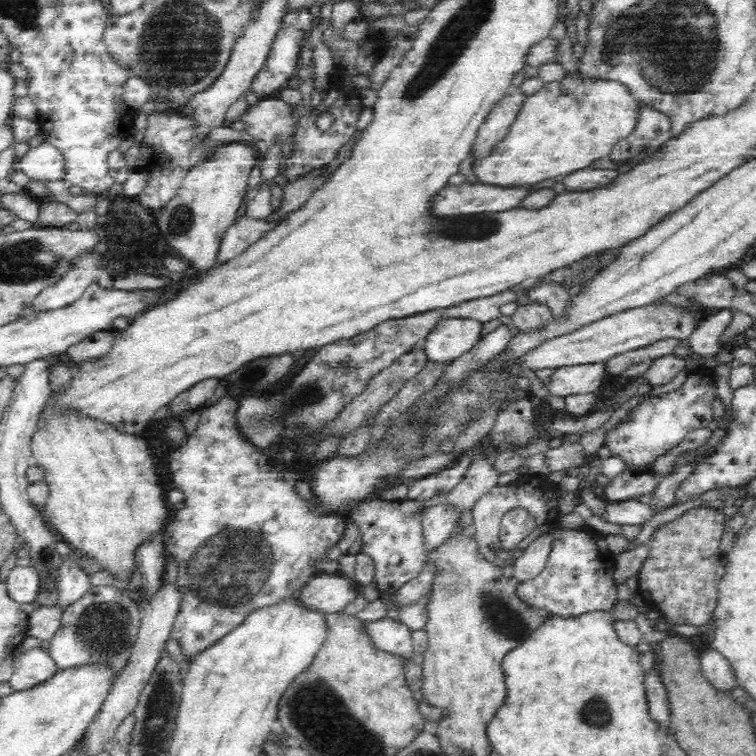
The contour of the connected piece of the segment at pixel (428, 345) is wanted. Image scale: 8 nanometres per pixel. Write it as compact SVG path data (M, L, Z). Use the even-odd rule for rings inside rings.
M440 317L421 340L424 356L432 361L452 361L480 338L481 326L482 322L473 318Z

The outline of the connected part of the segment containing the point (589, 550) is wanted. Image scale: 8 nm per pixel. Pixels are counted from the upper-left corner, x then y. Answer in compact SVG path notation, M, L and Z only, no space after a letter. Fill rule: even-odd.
M581 526L560 528L558 538L538 574L519 580L513 595L522 607L534 612L544 611L561 616L576 616L594 610L613 609L618 582L614 578L618 556L607 547L604 534Z

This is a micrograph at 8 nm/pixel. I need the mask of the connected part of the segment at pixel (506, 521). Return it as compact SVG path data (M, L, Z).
M516 508L503 516L499 528L500 549L509 552L512 548L522 544L522 540L532 532L535 522L532 516Z

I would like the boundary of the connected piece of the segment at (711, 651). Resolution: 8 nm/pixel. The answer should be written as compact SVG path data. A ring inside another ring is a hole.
M708 646L701 650L700 662L706 678L720 690L727 691L736 684L736 676L730 668L728 658L718 649Z

